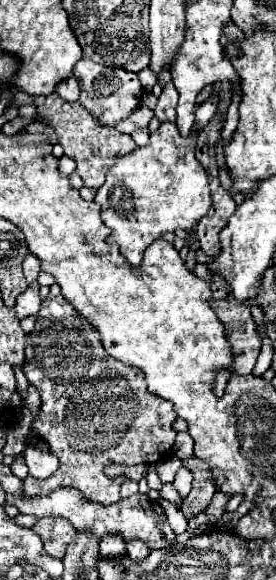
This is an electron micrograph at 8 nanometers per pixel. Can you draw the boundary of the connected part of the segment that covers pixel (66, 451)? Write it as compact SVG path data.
M54 284L50 288L50 296L42 300L42 308L38 312L36 326L26 346L24 374L30 384L36 384L40 398L42 398L40 412L30 424L30 430L50 446L52 454L60 458L60 466L50 478L38 480L38 478L28 476L24 480L24 490L32 498L46 496L60 486L72 486L72 488L78 488L88 500L94 500L106 506L114 504L116 500L120 500L120 486L128 478L126 476L108 478L102 472L108 462L118 462L122 466L154 464L162 458L160 454L170 452L174 446L176 430L172 428L172 424L178 416L172 404L146 390L146 380L140 368L118 364L118 360L114 360L104 350L98 330L74 310L74 306L62 296L58 284Z

